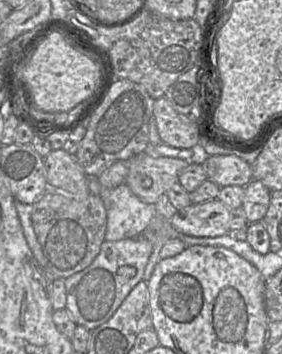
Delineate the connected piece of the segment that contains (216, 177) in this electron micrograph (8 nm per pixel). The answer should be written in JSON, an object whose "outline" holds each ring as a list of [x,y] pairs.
{"outline":[[[235,154],[212,155],[203,162],[208,179],[220,187],[246,186],[253,179],[251,165]]]}

